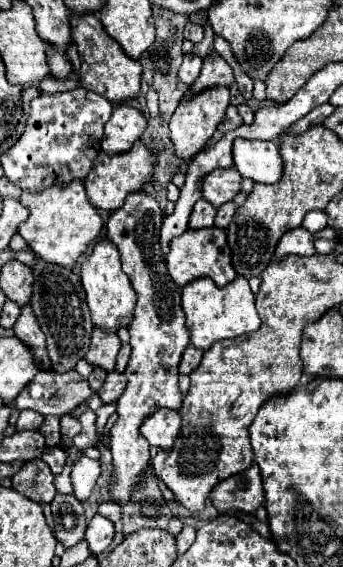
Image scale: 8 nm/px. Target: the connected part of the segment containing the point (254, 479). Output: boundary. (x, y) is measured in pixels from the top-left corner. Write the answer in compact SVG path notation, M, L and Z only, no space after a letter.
M253 462L247 470L239 472L237 476L223 480L219 486L211 490L209 498L221 514L225 512L253 514L265 500L259 466Z

